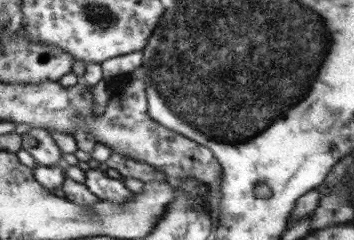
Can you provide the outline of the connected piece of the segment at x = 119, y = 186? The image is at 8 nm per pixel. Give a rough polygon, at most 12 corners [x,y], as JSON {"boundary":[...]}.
{"boundary":[[87,170],[84,183],[99,199],[125,203],[134,196],[111,171]]}

